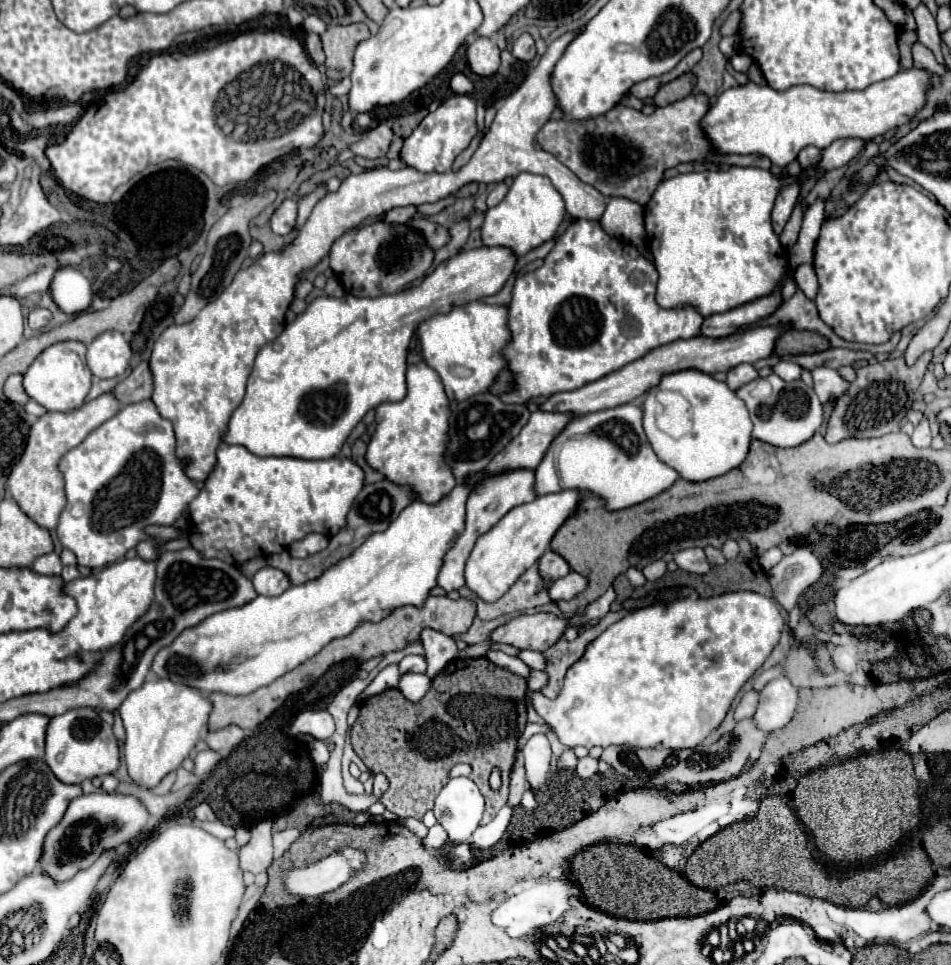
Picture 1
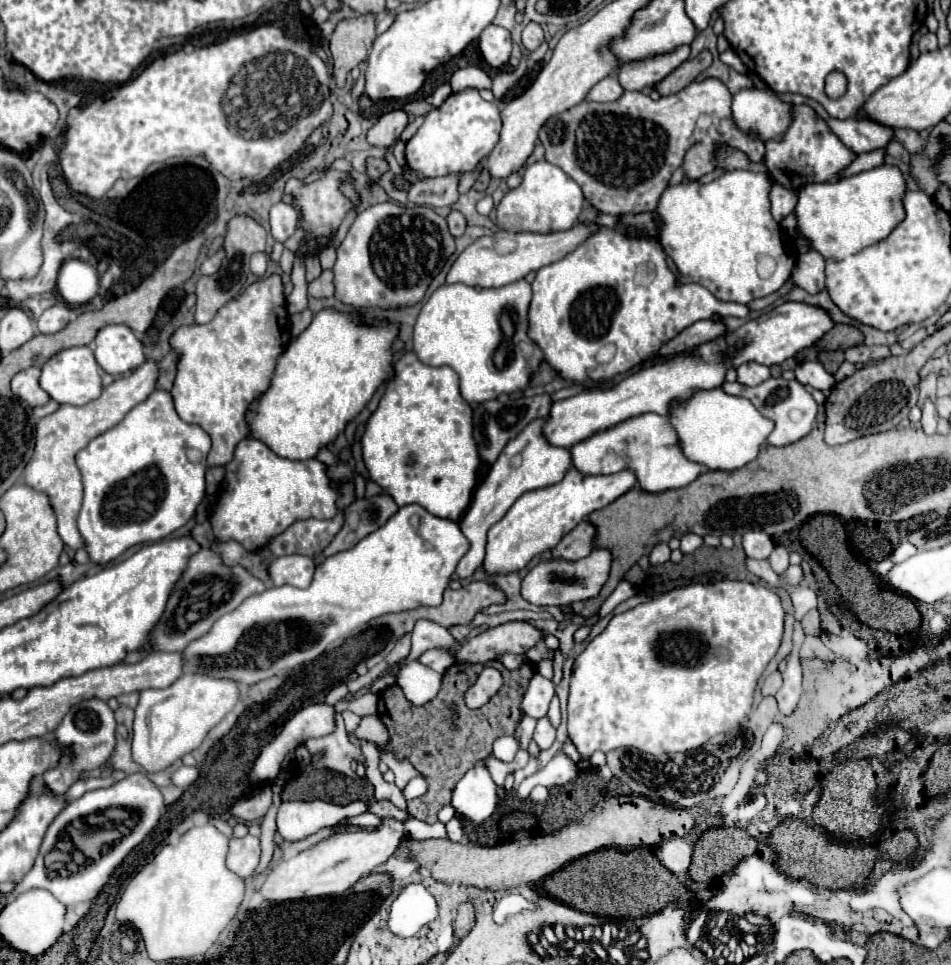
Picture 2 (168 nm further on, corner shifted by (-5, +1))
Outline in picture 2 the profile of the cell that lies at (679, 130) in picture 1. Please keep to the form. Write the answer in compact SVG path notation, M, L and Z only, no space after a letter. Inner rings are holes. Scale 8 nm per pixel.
M705 79L705 81L693 81L681 93L661 97L659 101L653 101L649 95L625 91L621 99L613 103L593 103L583 101L575 107L571 107L565 113L559 113L551 117L539 133L539 139L545 147L545 159L557 167L561 167L585 193L587 199L591 199L591 205L599 209L601 213L643 213L653 211L661 193L669 185L669 177L677 167L685 169L685 179L695 181L707 171L715 169L715 153L717 147L733 147L737 151L743 151L753 163L765 161L765 145L753 137L743 135L731 119L731 93L719 79ZM699 115L711 117L711 127L707 131L697 129L695 121Z

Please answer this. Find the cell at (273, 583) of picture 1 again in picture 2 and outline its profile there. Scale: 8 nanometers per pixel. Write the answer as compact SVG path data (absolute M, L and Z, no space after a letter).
M289 555L289 557L273 559L267 567L267 573L275 587L281 587L281 585L307 587L315 573L315 565L311 557Z

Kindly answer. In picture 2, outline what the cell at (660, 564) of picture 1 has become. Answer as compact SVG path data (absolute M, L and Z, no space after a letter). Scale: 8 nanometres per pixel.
M661 543L661 545L657 545L657 547L651 551L649 561L651 561L653 567L657 567L657 565L667 563L667 561L669 561L669 555L671 555L671 549L669 549L665 543Z

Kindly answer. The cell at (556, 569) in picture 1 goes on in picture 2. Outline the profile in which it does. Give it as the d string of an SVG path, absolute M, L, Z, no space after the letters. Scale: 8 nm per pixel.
M581 521L581 525L577 525L577 529L567 533L551 553L555 559L565 559L571 563L579 561L591 553L593 537L595 537L593 525L589 521Z

